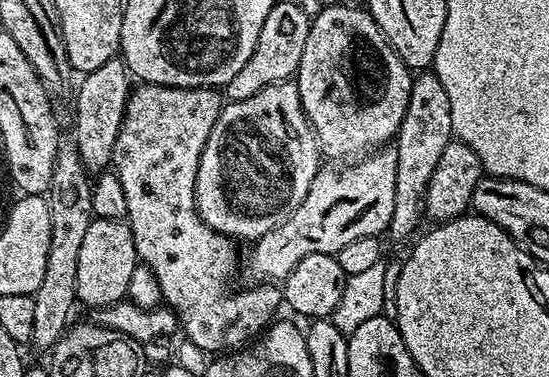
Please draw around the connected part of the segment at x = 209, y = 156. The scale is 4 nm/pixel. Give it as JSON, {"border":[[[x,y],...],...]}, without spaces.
{"border":[[[298,83],[270,84],[263,90],[257,90],[253,98],[224,103],[201,154],[195,183],[195,209],[201,219],[222,236],[229,236],[236,242],[257,241],[297,210],[313,178],[319,173],[319,156],[319,142],[301,106]]]}

